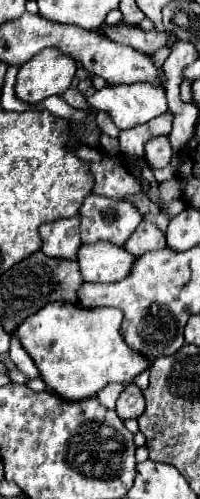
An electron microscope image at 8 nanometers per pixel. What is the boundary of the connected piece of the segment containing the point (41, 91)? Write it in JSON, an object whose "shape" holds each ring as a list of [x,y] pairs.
{"shape":[[[42,50],[30,62],[22,64],[16,76],[16,98],[26,104],[38,104],[48,96],[64,94],[76,74],[76,62],[58,50]]]}

